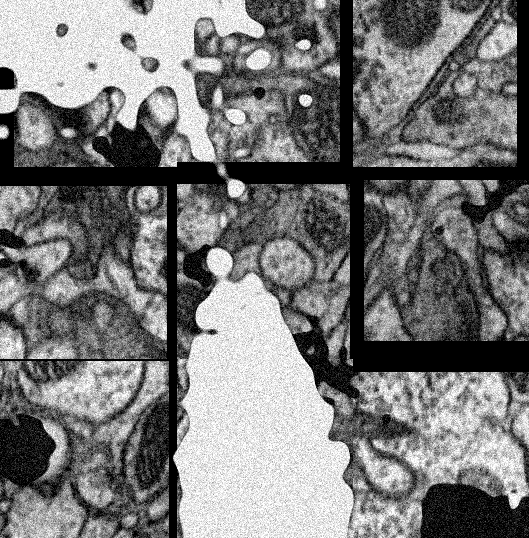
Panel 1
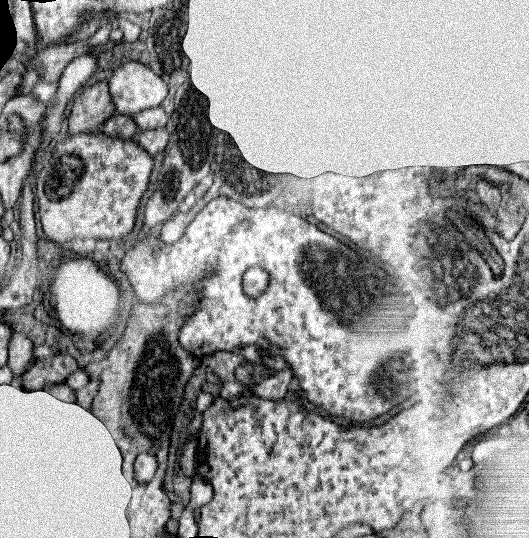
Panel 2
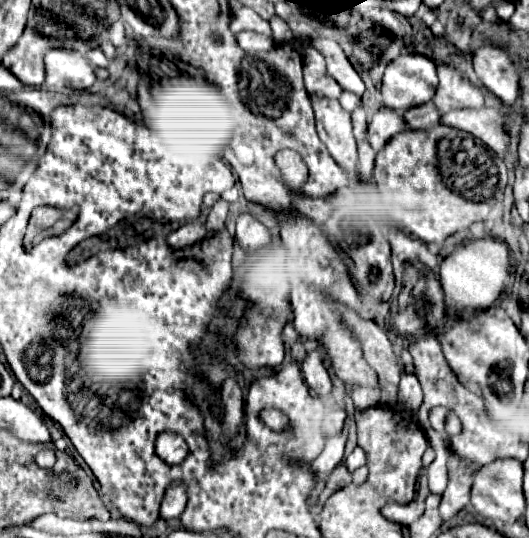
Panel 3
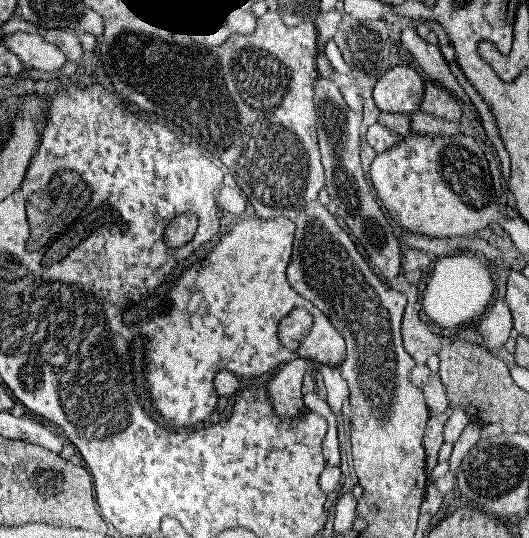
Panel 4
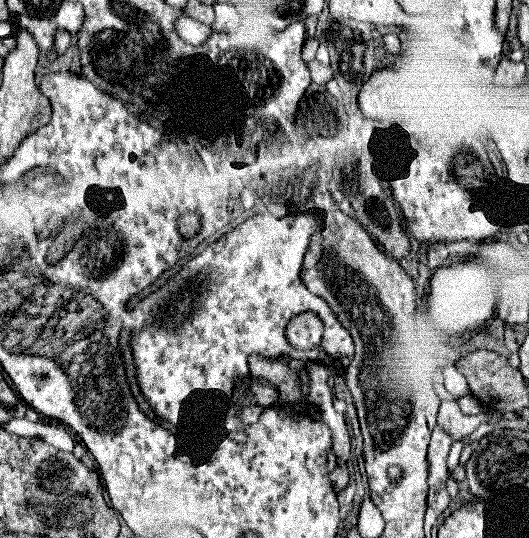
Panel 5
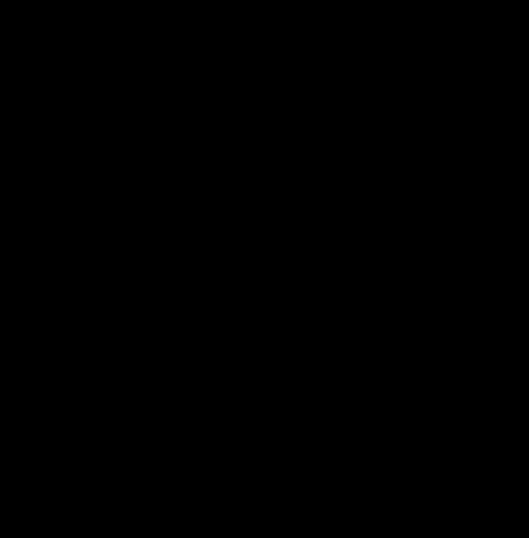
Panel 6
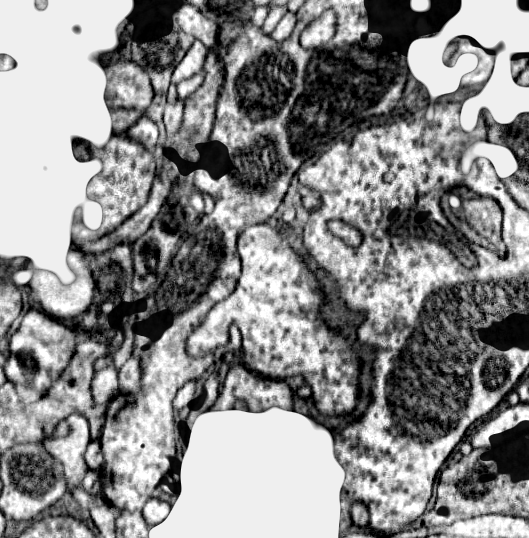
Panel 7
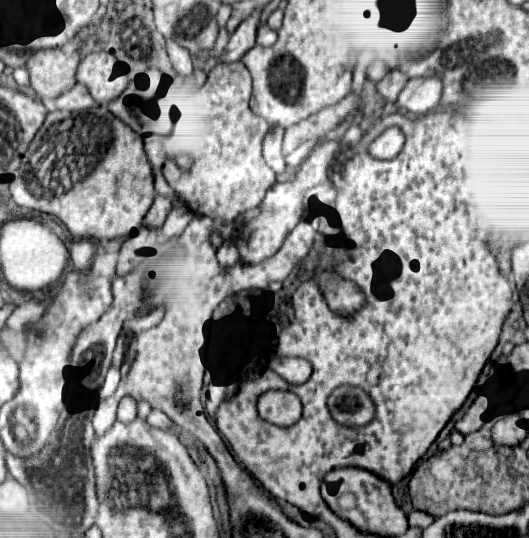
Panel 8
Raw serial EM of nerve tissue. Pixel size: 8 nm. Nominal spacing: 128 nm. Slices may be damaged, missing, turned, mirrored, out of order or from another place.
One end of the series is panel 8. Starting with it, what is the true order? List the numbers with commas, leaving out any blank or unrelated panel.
8, 1, 3, 7, 4, 5, 2

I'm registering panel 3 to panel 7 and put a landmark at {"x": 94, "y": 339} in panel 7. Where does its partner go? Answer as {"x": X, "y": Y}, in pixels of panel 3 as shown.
{"x": 434, "y": 339}

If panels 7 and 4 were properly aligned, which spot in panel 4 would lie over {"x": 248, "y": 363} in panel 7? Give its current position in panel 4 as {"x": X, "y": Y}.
{"x": 280, "y": 363}

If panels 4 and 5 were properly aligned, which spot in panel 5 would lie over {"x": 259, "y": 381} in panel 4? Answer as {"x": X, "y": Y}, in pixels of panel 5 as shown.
{"x": 270, "y": 380}

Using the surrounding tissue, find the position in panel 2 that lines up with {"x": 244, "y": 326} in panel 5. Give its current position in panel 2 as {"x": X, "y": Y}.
{"x": 294, "y": 319}

